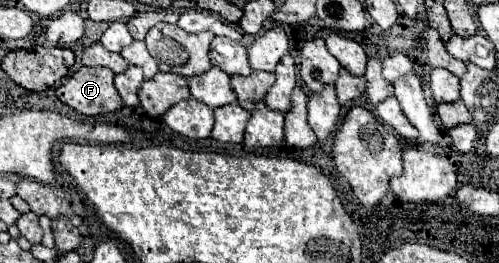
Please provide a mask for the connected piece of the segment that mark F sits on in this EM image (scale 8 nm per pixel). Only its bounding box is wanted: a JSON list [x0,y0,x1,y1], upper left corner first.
[56,66,124,116]

